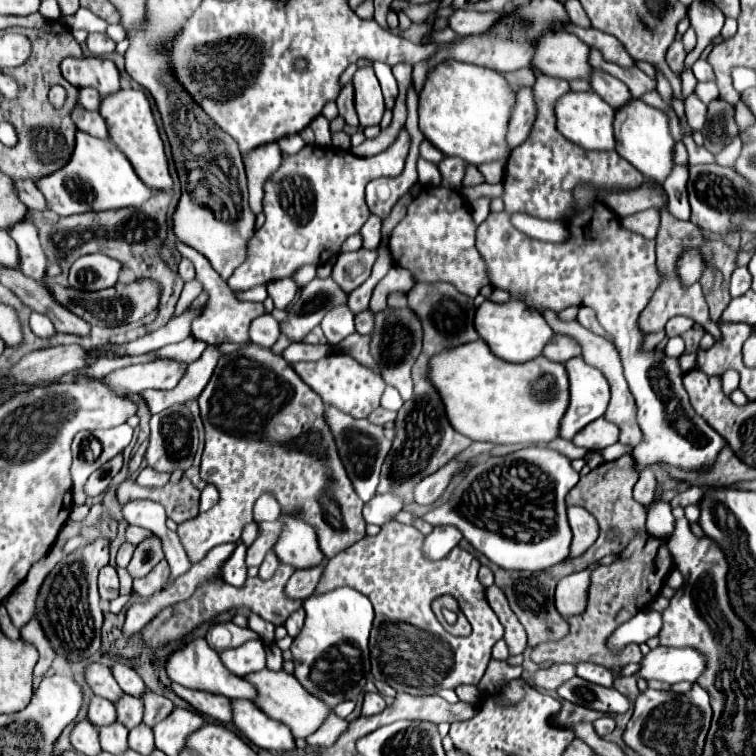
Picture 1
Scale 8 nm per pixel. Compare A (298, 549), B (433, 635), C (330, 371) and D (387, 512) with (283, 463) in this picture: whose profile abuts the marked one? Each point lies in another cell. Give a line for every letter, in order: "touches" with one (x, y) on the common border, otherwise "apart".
A: touches (312, 528)
B: touches (346, 548)
C: touches (308, 384)
D: touches (362, 514)

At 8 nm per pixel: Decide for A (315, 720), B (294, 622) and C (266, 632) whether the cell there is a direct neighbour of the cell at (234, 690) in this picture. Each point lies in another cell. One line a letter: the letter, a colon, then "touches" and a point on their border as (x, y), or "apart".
A: touches (252, 686)
B: apart
C: apart

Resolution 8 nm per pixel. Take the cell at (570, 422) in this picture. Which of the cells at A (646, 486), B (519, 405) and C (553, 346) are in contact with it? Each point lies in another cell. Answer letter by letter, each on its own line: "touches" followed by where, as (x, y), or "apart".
A: apart
B: touches (568, 401)
C: touches (572, 358)

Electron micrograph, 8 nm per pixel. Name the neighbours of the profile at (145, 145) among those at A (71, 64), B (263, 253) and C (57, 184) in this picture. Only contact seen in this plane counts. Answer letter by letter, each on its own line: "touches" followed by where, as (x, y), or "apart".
A: touches (111, 94)
B: apart
C: touches (130, 164)

